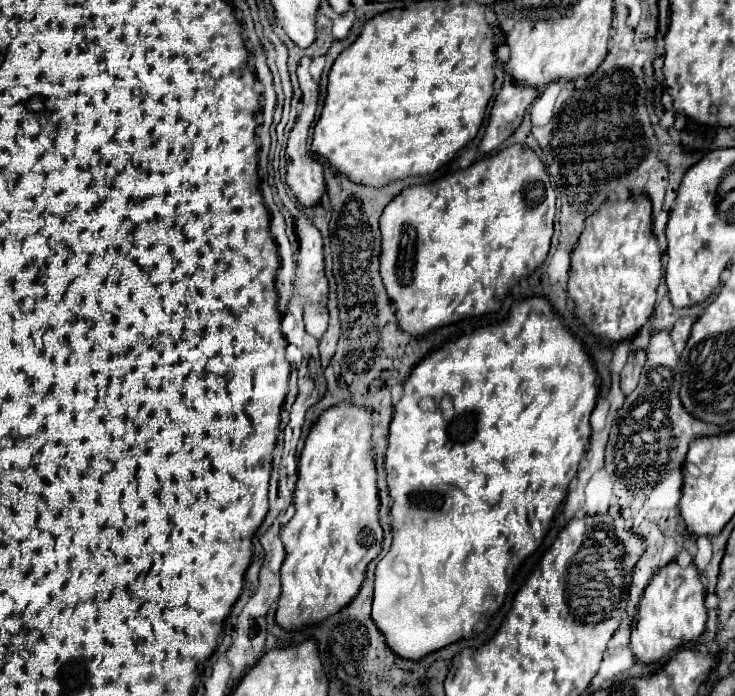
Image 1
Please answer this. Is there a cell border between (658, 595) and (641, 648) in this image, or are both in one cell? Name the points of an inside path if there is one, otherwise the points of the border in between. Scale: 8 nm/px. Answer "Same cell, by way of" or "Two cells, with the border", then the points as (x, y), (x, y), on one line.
Same cell, by way of (639, 646)

